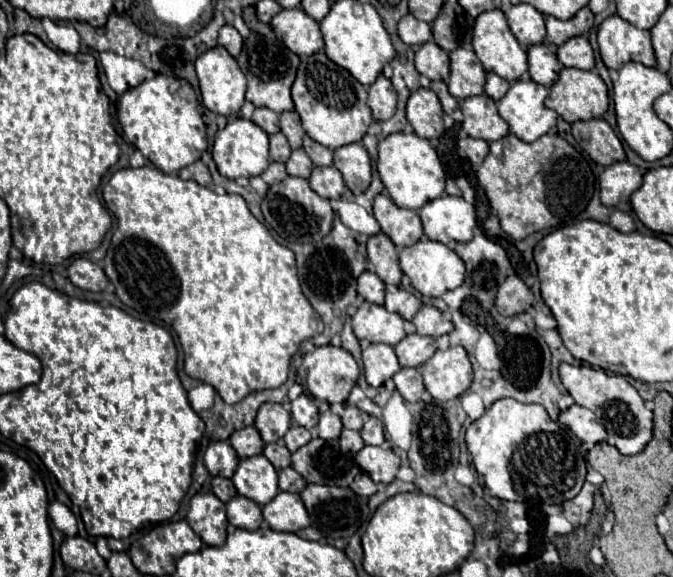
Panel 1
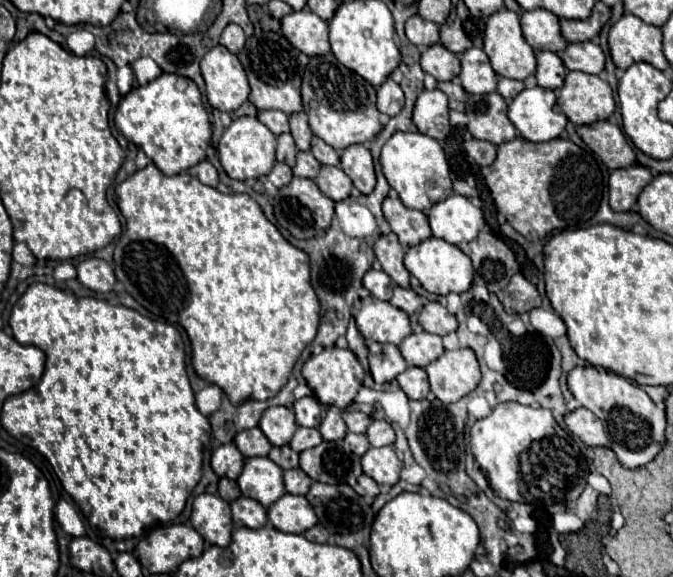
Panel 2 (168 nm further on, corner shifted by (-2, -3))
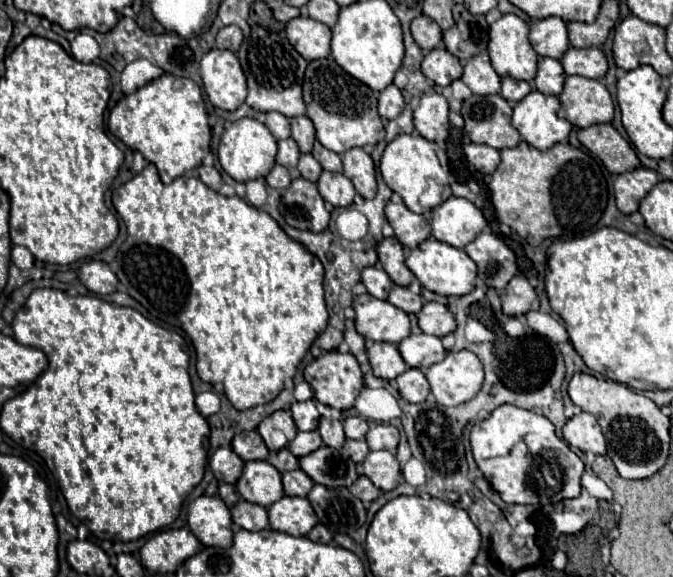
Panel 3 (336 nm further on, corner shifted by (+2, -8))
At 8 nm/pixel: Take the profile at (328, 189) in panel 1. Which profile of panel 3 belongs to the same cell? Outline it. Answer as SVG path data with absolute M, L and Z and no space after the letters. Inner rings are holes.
M323 172L317 182L317 188L325 202L329 202L333 206L341 206L341 208L349 206L355 196L355 188L353 188L351 180L345 178L343 174L335 174L335 172Z

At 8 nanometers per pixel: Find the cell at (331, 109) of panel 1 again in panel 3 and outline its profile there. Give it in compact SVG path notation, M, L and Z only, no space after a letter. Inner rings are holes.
M333 56L309 62L303 80L303 100L307 106L307 116L315 126L317 140L331 152L343 154L349 148L377 144L385 138L383 122L377 114L377 94L363 82L349 76L333 60Z

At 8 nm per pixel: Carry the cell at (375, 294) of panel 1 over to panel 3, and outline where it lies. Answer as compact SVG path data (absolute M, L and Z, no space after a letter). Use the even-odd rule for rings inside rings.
M371 266L371 268L365 268L365 270L361 272L361 282L365 284L367 292L369 292L371 296L379 298L379 300L387 300L389 292L391 292L391 288L393 288L391 278L389 278L383 270L373 268L373 266Z

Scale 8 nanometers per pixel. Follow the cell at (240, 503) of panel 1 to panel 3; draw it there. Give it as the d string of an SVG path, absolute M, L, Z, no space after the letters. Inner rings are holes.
M239 500L231 508L231 516L233 516L233 524L245 530L265 530L269 526L267 508L259 504L251 504L247 500Z

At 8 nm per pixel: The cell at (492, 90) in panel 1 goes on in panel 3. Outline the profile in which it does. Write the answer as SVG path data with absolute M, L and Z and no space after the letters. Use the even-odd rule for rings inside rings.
M501 78L501 96L509 102L519 102L523 96L531 92L531 86L527 82L519 82L513 78Z

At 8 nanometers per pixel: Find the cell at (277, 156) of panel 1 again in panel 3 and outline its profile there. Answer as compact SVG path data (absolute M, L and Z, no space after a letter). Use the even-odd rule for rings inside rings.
M293 138L279 140L279 142L277 142L277 148L279 148L279 150L277 150L277 164L285 166L291 174L295 174L297 162L299 162L299 156L301 156L295 140L293 140Z

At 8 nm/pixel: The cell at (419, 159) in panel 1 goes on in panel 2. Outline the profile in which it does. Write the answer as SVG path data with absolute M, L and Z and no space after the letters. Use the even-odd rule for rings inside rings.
M397 131L381 149L381 167L383 167L383 175L389 181L389 185L399 193L401 201L405 203L405 207L409 209L419 209L419 211L427 211L431 207L431 201L427 199L425 191L427 191L427 181L433 179L437 185L445 187L449 191L451 187L451 179L449 179L449 163L445 157L443 147L429 135L423 133L403 133Z

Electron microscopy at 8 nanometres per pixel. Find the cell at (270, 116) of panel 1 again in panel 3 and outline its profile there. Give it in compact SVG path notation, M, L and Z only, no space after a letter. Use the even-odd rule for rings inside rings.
M267 112L265 116L265 126L269 128L269 132L275 138L289 138L291 130L289 130L289 118L279 114L279 112Z

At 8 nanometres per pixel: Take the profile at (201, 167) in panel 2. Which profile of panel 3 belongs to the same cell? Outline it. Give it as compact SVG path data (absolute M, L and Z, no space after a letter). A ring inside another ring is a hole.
M199 166L199 168L195 168L193 172L191 172L191 176L195 176L195 178L199 178L205 186L209 186L213 192L219 193L221 188L221 174L213 168L213 166Z

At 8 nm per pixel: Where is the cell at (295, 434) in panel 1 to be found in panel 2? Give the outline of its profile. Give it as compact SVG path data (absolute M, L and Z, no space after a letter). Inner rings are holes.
M299 427L289 443L289 447L297 453L305 451L305 449L311 449L311 447L317 447L319 443L323 441L319 429L307 429L307 427Z

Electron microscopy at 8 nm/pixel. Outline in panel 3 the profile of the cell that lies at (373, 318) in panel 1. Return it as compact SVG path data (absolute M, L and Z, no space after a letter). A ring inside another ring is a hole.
M363 294L355 296L353 308L357 312L355 328L363 338L399 344L405 336L409 336L407 314L387 300L377 300L371 294Z

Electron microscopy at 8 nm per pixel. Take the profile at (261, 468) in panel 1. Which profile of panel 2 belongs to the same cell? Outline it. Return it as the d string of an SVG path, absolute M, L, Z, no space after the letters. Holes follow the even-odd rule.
M269 457L247 459L237 483L245 497L257 499L265 507L269 507L281 495L285 495L283 469L275 465Z

